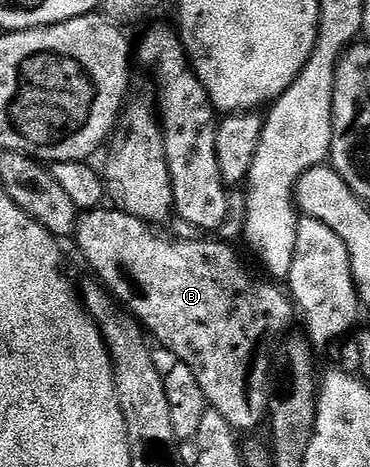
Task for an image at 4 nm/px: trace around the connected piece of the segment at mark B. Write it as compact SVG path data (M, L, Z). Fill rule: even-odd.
M94 210L89 213L90 216L81 221L76 229L76 241L78 240L78 248L86 255L86 260L90 263L90 268L95 277L100 281L103 288L118 301L119 305L125 311L129 312L143 329L155 341L159 340L168 351L174 355L175 361L192 366L192 370L196 374L196 379L200 382L200 390L204 390L206 402L209 407L214 408L220 414L224 414L224 418L228 418L228 422L239 433L245 434L253 428L263 427L264 421L267 419L270 410L270 401L272 399L272 380L270 384L270 368L272 372L272 361L276 356L276 345L291 331L290 323L293 322L294 316L296 320L296 305L287 289L282 288L281 283L275 282L273 279L265 278L261 280L258 276L253 276L246 269L244 261L238 257L237 247L231 246L229 243L223 242L217 238L202 238L206 240L173 240L170 236L161 236L159 229L153 224L145 224L140 218L136 218L127 212L117 210Z

